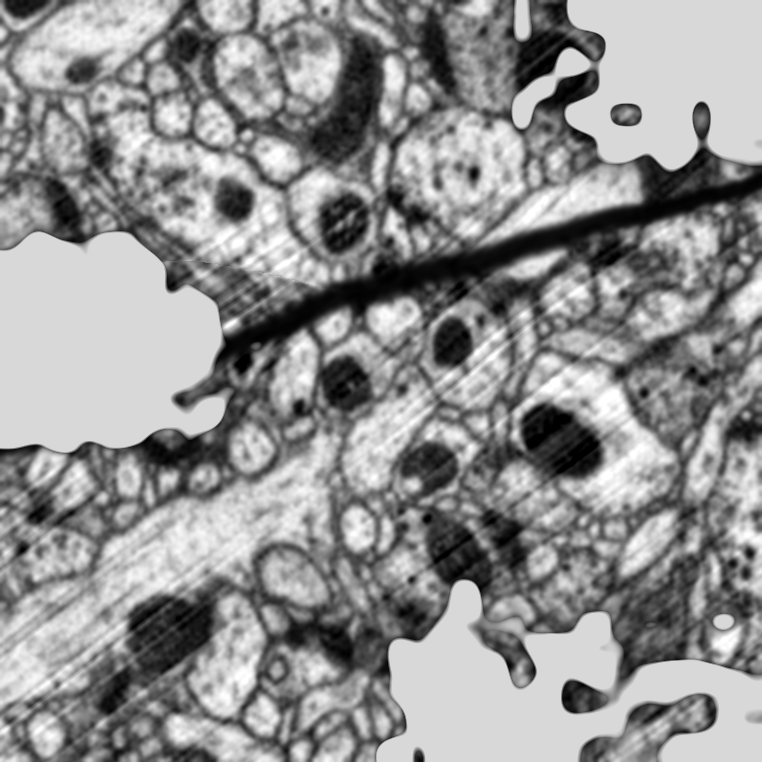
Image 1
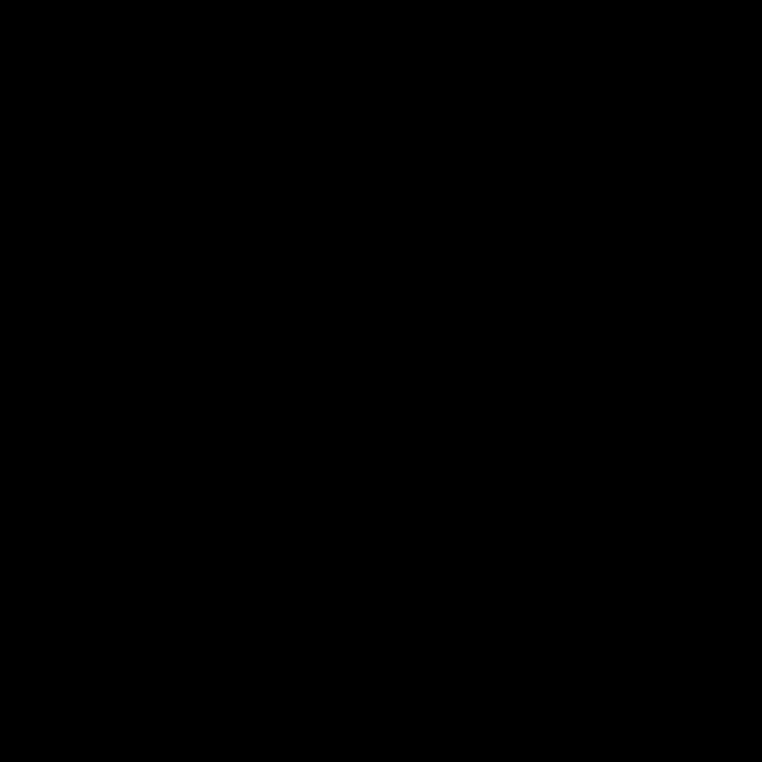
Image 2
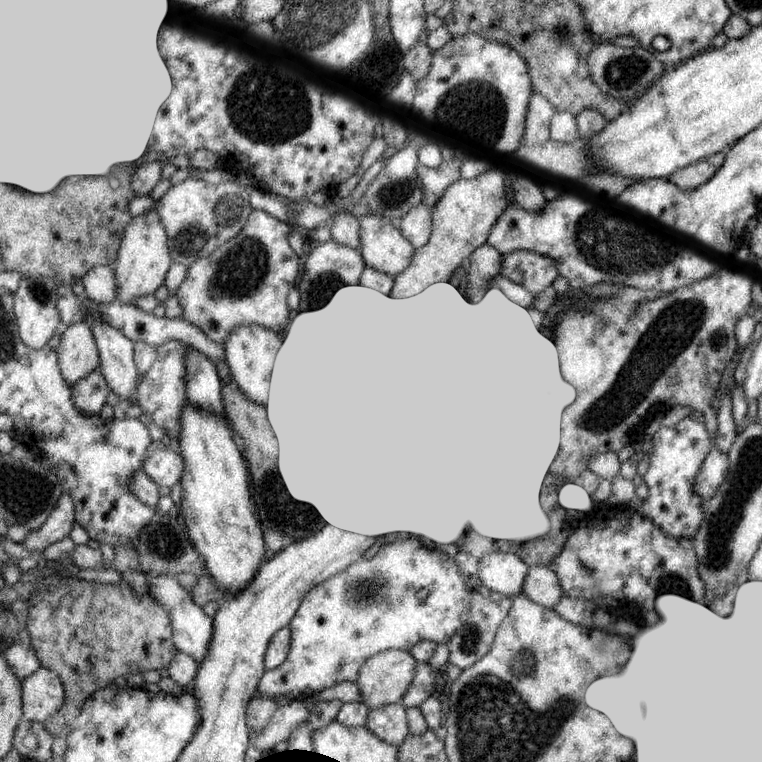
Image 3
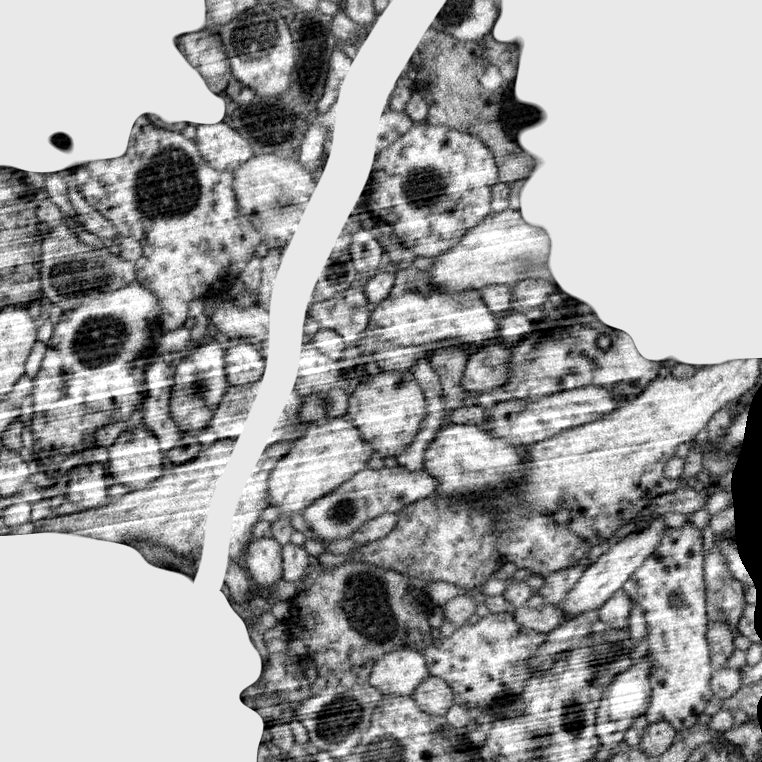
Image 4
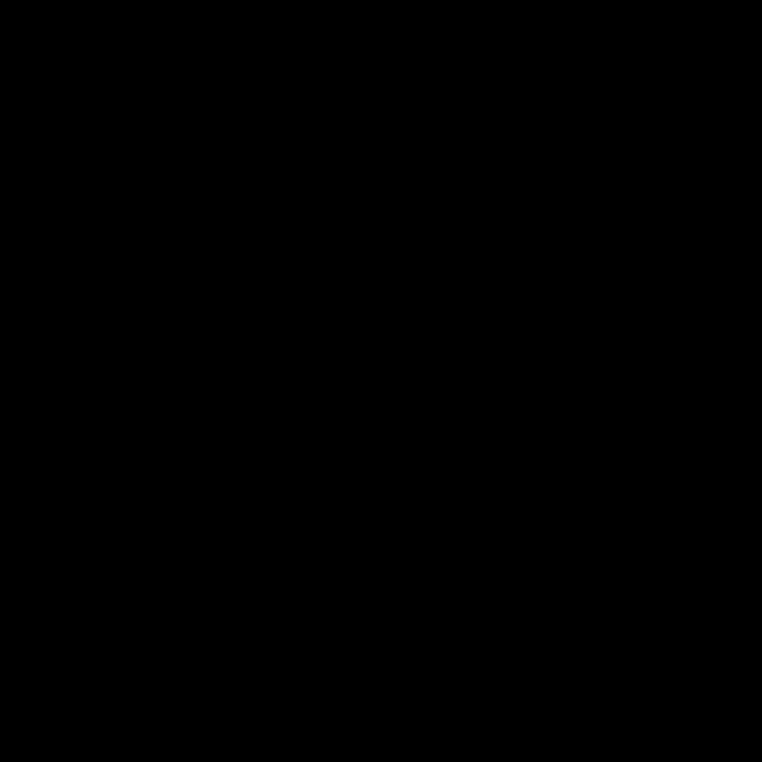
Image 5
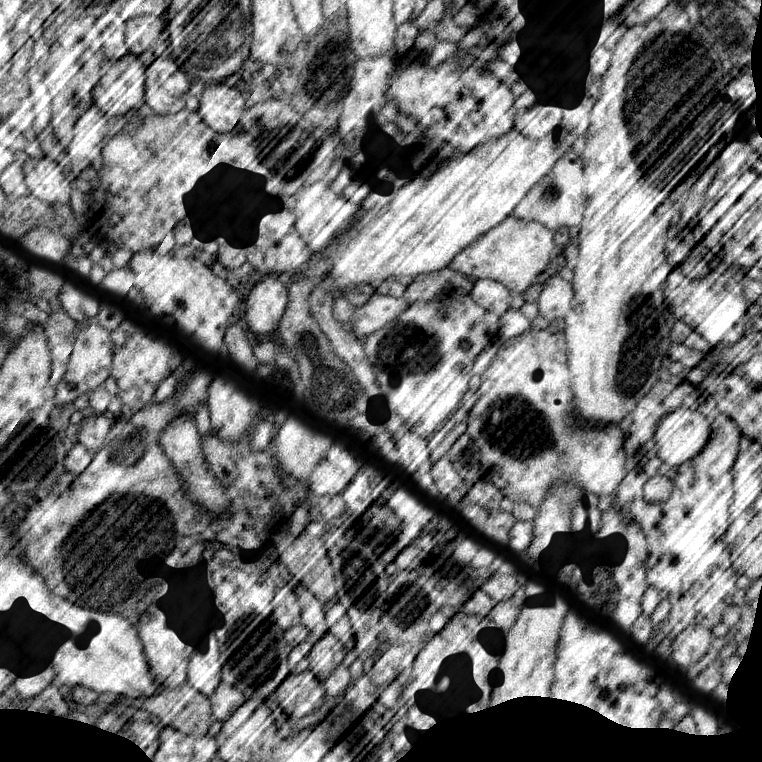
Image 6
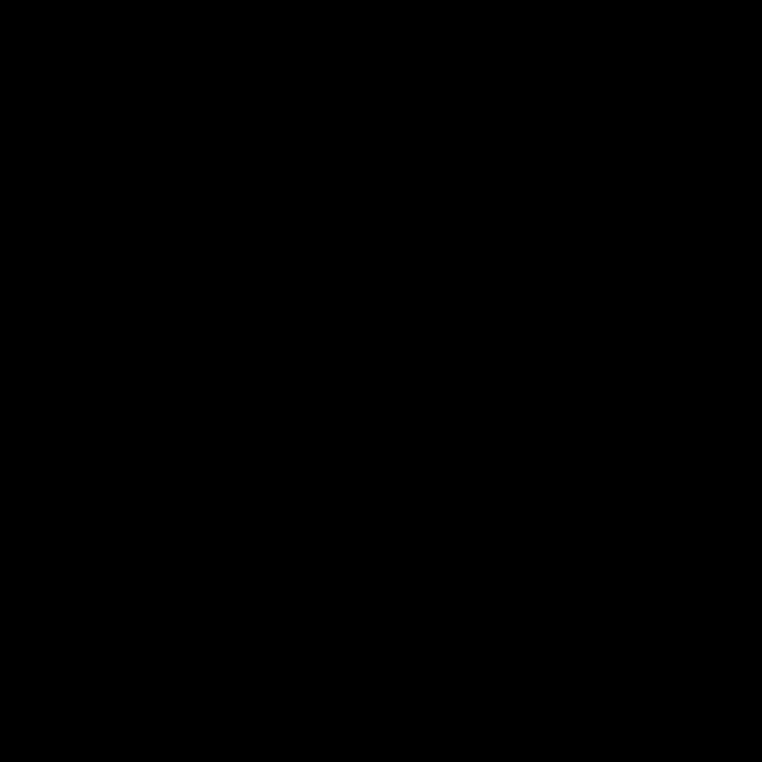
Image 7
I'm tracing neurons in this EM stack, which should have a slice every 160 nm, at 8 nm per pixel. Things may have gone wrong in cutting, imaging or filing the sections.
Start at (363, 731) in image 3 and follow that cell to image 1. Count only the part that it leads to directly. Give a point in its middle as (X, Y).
(230, 743)

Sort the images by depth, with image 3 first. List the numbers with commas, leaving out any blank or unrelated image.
3, 4, 1, 6

